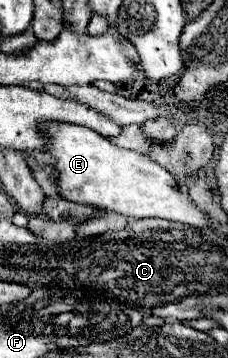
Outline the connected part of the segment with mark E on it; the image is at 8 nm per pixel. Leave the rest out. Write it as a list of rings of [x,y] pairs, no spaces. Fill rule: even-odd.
[[[46,125],[46,137],[50,141],[44,149],[54,157],[62,199],[110,209],[132,219],[160,217],[192,227],[208,227],[208,217],[176,187],[174,177],[146,155],[116,147],[106,137],[80,125]]]

